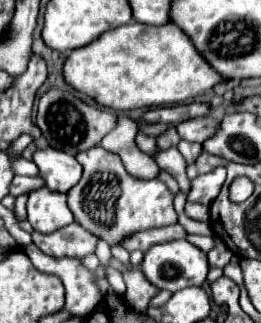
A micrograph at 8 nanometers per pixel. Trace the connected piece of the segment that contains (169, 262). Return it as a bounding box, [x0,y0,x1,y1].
[141,240,209,292]

